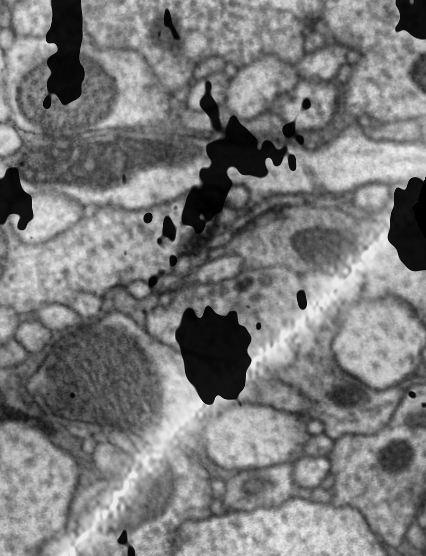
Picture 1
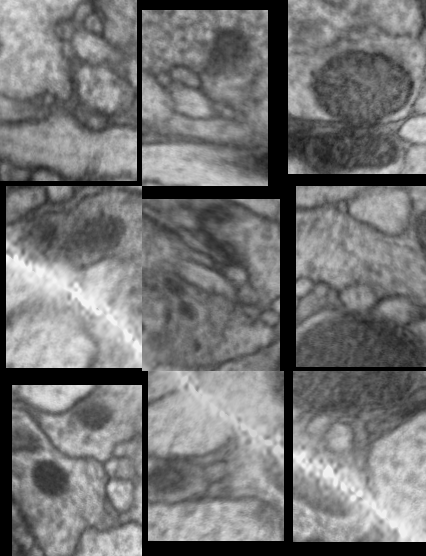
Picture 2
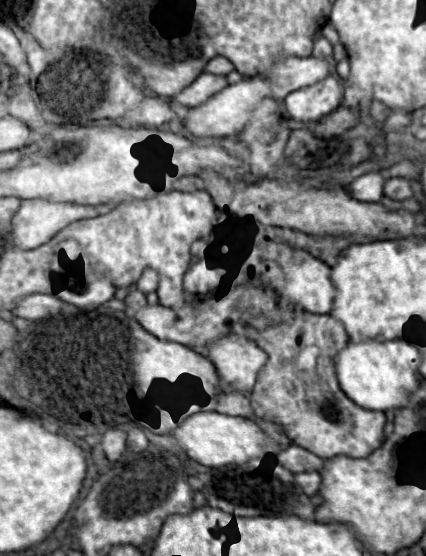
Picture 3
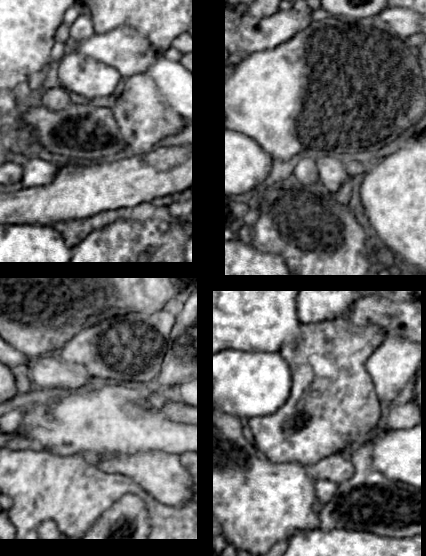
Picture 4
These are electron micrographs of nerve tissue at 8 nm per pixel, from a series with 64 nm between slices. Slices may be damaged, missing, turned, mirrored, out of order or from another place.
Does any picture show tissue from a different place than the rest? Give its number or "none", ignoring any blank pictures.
none

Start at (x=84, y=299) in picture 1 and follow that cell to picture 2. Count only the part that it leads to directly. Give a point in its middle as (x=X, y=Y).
(x=356, y=298)

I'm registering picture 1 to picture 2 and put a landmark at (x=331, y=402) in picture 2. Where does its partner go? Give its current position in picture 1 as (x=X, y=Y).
(x=113, y=421)

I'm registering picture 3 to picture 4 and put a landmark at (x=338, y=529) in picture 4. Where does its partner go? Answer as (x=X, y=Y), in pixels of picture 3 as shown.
(x=295, y=519)

